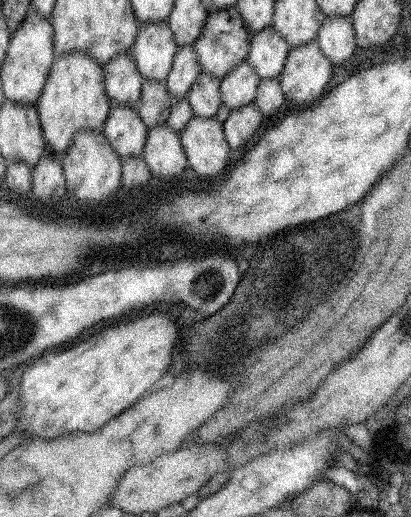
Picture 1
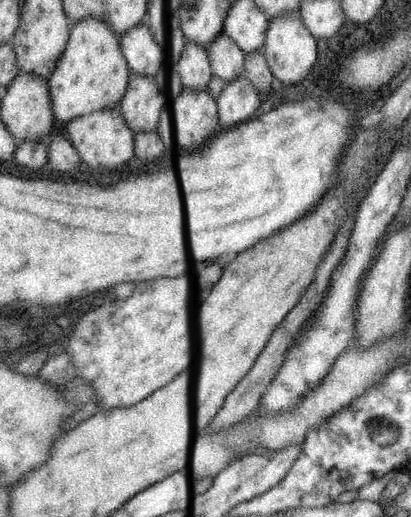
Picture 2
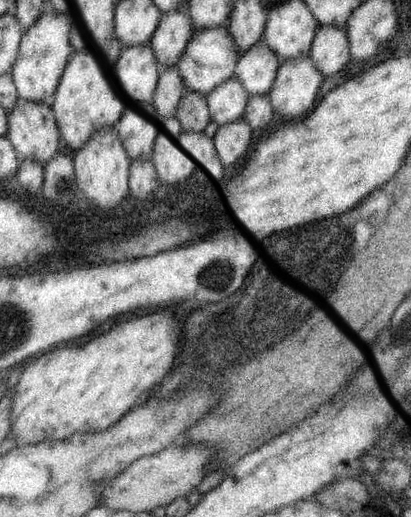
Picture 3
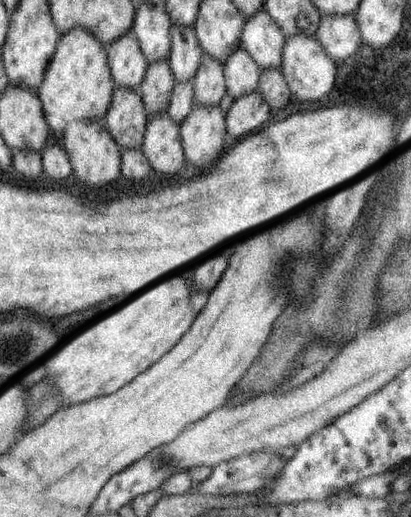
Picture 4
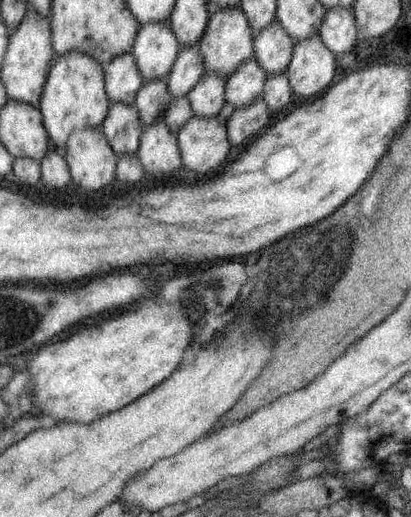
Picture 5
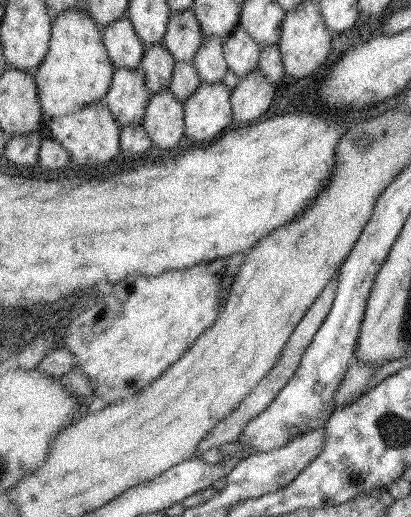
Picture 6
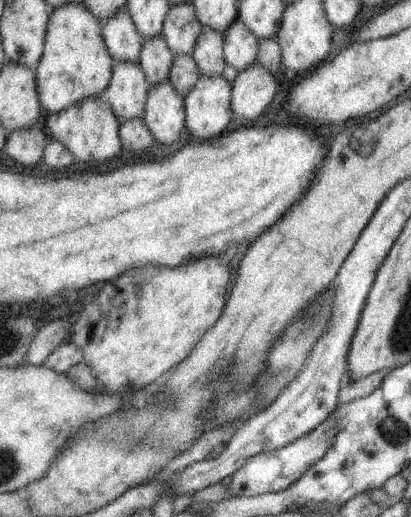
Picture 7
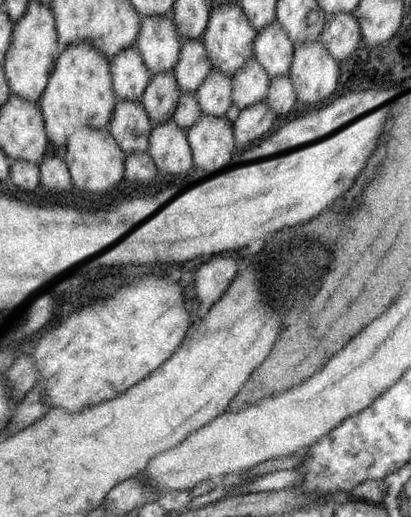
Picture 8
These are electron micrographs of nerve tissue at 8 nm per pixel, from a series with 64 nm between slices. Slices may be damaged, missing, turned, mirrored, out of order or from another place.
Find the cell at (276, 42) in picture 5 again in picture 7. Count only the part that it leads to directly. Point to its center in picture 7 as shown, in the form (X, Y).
(261, 9)

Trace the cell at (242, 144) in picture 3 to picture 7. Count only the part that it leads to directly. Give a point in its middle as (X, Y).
(252, 89)

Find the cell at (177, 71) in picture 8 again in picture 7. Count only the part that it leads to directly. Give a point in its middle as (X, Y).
(180, 29)

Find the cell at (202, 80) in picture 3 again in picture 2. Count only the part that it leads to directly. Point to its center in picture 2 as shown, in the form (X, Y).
(203, 10)

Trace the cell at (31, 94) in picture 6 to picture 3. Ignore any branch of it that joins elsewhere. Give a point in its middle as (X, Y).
(31, 127)

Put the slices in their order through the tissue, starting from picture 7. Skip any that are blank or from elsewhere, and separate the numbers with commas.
7, 6, 2, 4, 8, 5, 1, 3

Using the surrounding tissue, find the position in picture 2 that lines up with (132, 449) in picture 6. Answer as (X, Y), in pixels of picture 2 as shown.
(148, 449)

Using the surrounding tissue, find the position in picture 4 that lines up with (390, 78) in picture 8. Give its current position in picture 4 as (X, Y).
(392, 88)

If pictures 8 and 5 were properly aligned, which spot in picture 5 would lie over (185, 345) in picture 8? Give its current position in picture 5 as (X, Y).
(196, 351)

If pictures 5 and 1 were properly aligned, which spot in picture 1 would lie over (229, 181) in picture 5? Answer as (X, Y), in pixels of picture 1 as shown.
(227, 178)

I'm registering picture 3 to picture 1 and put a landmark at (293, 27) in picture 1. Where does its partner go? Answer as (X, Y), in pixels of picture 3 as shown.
(285, 33)

